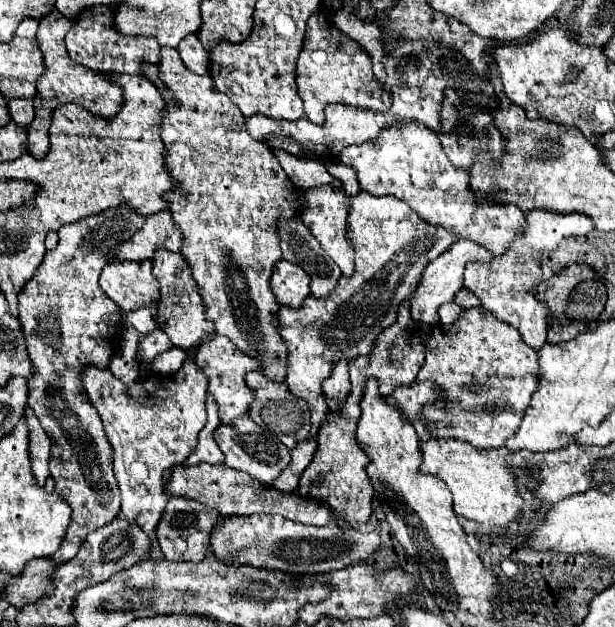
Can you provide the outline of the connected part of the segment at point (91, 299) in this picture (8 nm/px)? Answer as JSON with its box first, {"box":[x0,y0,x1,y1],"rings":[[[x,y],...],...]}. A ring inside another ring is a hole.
{"box":[18,208,144,564],"rings":[[[106,208],[96,216],[88,216],[84,220],[70,222],[58,230],[58,246],[46,252],[44,262],[36,270],[36,274],[26,282],[22,292],[18,294],[18,320],[22,324],[26,346],[30,360],[34,364],[34,376],[28,382],[28,406],[38,416],[42,428],[46,430],[52,448],[50,448],[50,476],[54,478],[54,492],[66,500],[72,508],[72,524],[60,544],[60,548],[52,554],[52,560],[60,560],[60,564],[72,560],[80,550],[88,532],[102,528],[112,522],[120,512],[120,490],[112,472],[112,448],[108,438],[104,436],[104,428],[100,424],[100,416],[84,396],[80,384],[80,376],[84,366],[94,364],[98,368],[108,368],[110,352],[116,348],[116,332],[120,324],[120,306],[110,300],[104,290],[100,290],[98,276],[100,270],[108,264],[110,248],[122,240],[128,240],[134,232],[144,226],[144,216],[140,216],[134,208]]]}

